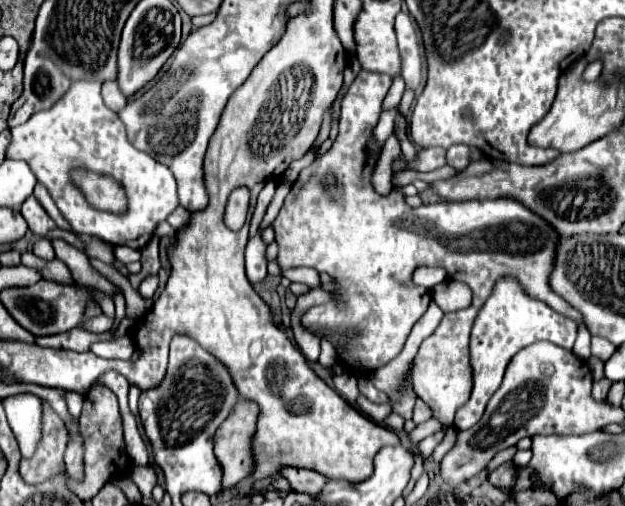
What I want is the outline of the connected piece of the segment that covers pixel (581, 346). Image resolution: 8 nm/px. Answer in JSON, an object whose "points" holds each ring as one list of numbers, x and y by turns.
{"points":[[576,323,576,325,578,325,578,337,574,343,574,355,588,361,590,359,590,333,588,333,586,325,582,325,582,323]]}

